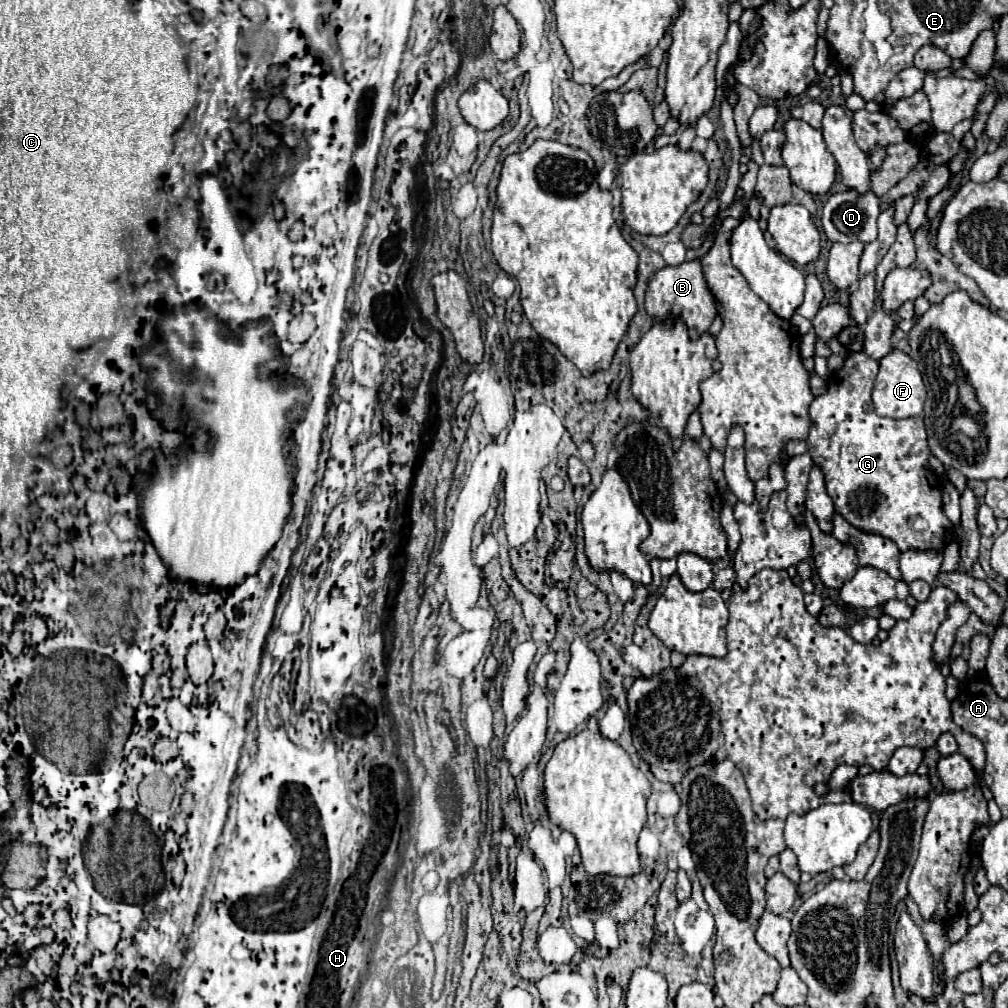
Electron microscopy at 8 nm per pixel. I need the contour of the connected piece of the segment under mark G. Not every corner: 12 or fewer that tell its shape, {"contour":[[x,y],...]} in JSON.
{"contour":[[849,354],[807,448],[851,526],[901,552],[953,524],[923,418],[881,418],[879,362]]}

